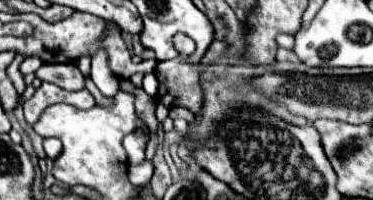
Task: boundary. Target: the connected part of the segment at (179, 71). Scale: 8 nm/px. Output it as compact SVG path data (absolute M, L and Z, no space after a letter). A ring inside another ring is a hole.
M178 33L174 36L174 45L178 51L178 57L176 59L172 59L172 61L160 61L158 65L156 65L156 77L158 77L158 81L160 81L160 89L158 89L158 101L162 103L162 105L166 105L168 109L172 109L172 107L186 107L186 109L190 109L192 113L198 113L200 111L200 107L202 107L202 89L200 89L200 85L198 85L198 77L200 77L200 71L204 69L204 67L208 67L222 51L224 51L224 43L222 41L212 41L210 43L210 51L206 51L204 53L204 57L200 59L200 63L188 63L188 57L194 53L196 50L195 42L190 39L190 37Z

